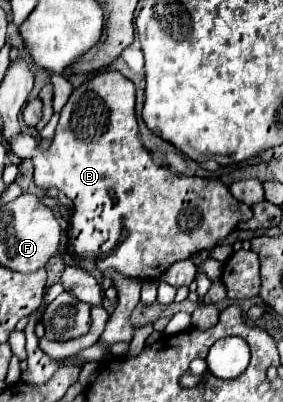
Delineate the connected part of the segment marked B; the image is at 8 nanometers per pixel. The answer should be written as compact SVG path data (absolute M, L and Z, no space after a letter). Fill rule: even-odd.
M118 72L96 74L94 78L86 80L80 88L76 88L60 112L60 122L50 148L44 152L34 148L32 154L28 154L28 158L32 158L34 162L36 186L42 190L58 188L62 194L74 200L74 206L88 206L92 198L100 198L100 202L104 202L104 198L112 198L112 202L128 202L130 198L128 214L124 214L126 238L120 240L120 244L116 246L116 250L112 250L112 254L98 258L96 266L100 272L114 268L130 278L144 280L142 300L140 300L142 304L156 302L156 282L150 278L160 278L164 270L176 260L190 258L200 250L212 252L218 240L224 240L242 220L240 202L232 198L230 190L222 182L206 180L198 176L172 174L168 168L152 162L150 152L142 146L138 134L138 122L134 114L134 84ZM184 218L186 218L186 230L180 226Z

